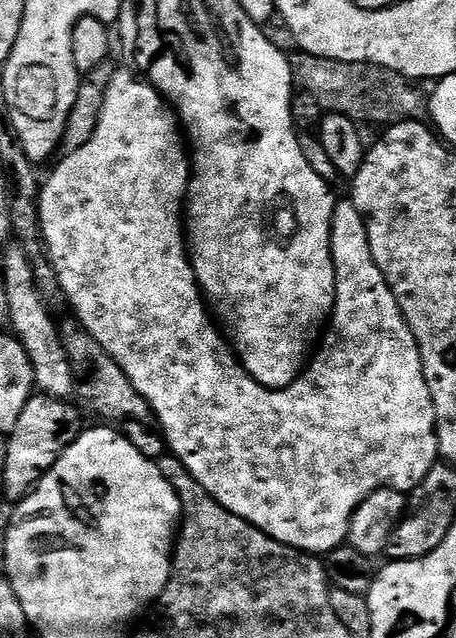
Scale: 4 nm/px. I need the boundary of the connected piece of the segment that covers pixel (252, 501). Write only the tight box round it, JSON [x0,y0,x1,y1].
[39,70,440,556]

